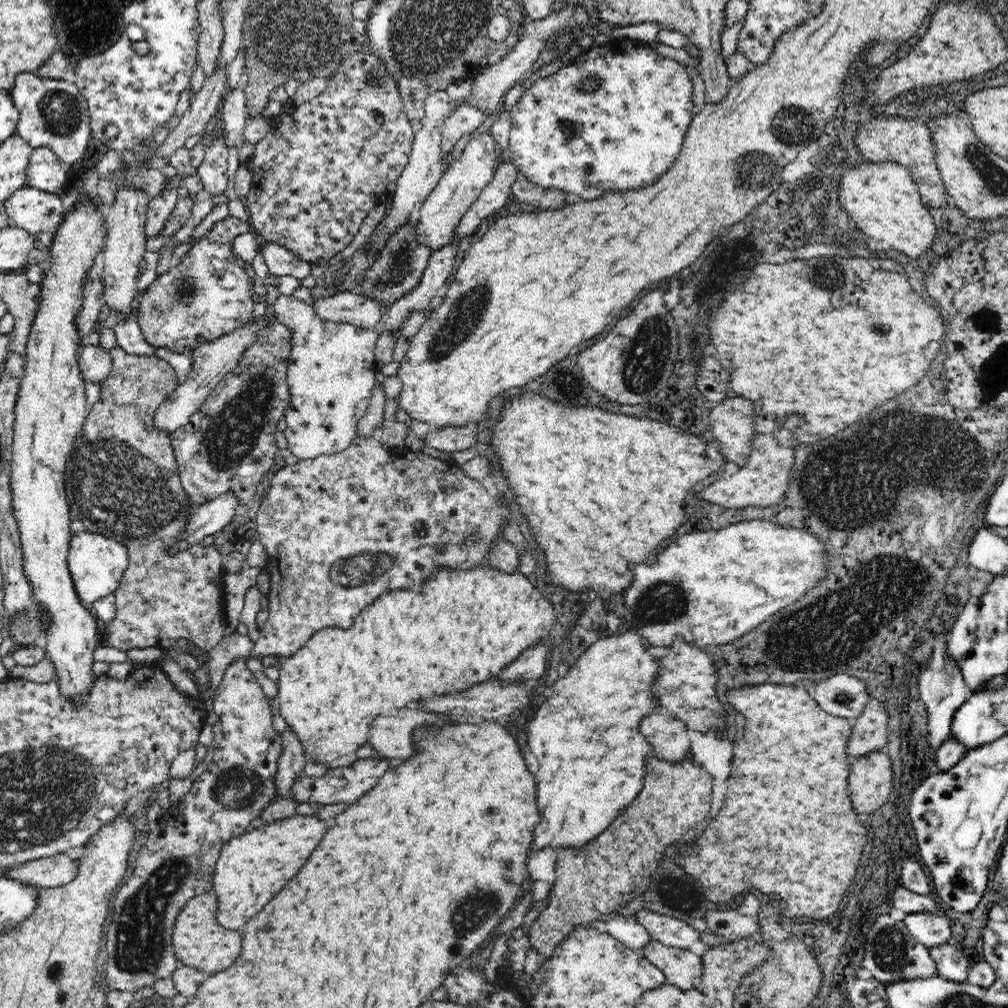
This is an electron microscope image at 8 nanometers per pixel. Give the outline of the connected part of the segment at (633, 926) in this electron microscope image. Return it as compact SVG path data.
M617 916L606 921L607 932L618 939L624 946L640 952L652 939L646 927L635 917Z

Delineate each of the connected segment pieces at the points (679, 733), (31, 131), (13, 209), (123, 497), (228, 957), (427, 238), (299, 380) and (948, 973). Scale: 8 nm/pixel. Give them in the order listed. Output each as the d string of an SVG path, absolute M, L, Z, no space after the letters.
M658 709L642 718L640 731L652 745L653 754L665 761L682 762L691 754L692 741L688 737L688 727L668 712Z
M21 73L16 76L9 94L19 113L18 137L33 149L46 147L52 150L66 166L83 157L91 137L91 121L87 101L75 84L41 78L34 73Z
M24 185L4 202L12 227L24 229L30 235L55 232L62 226L66 212L66 194L49 193Z
M118 346L109 351L112 370L100 382L100 400L92 405L82 430L73 442L65 472L71 518L80 518L86 531L117 540L127 549L128 568L114 593L116 617L105 624L102 643L126 651L130 648L161 646L185 638L191 639L196 647L206 652L223 637L233 634L224 620L224 556L215 545L203 546L202 542L197 542L184 552L171 554L171 547L184 534L184 526L194 508L188 505L188 497L180 484L170 434L157 434L152 426L156 410L179 385L178 379L174 367L157 355L134 356Z
M208 892L190 898L180 914L176 916L172 932L172 946L180 965L188 965L195 969L213 974L226 970L236 962L236 954L240 954L240 931L225 929L216 921L217 900L214 892Z
M487 130L470 140L460 157L446 170L434 190L421 204L420 218L415 227L415 239L419 244L427 246L430 252L436 252L452 242L452 236L460 225L464 212L468 212L468 208L478 200L483 188L488 186L499 160L499 148L490 131Z
M281 294L273 303L274 315L278 323L292 331L292 348L288 368L286 368L286 383L290 389L290 402L284 410L287 427L283 431L288 448L292 455L299 459L311 459L320 455L336 454L350 446L357 437L358 421L365 415L372 398L372 388L376 380L375 352L378 336L376 329L358 327L348 323L324 321L316 317L314 310L293 297Z
M954 942L932 946L928 948L928 953L932 955L936 970L942 978L951 979L952 982L967 982L970 964L962 949Z

